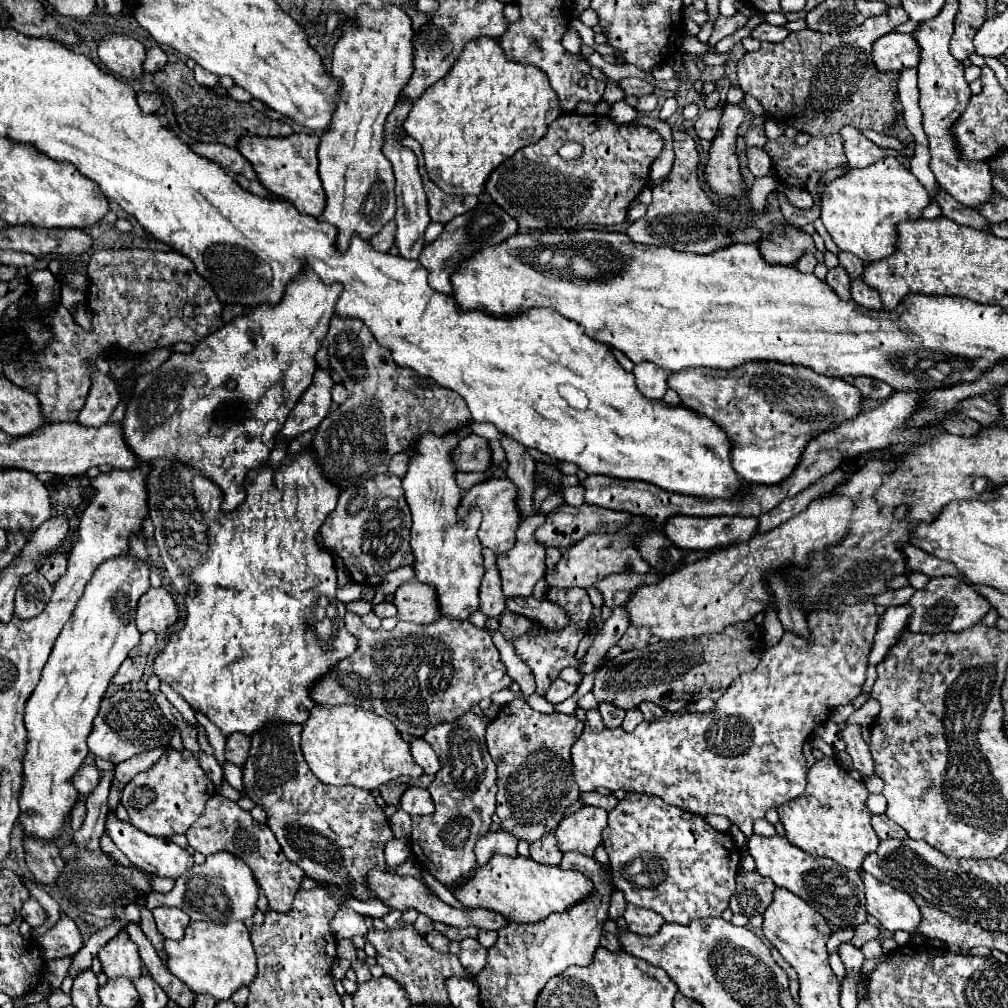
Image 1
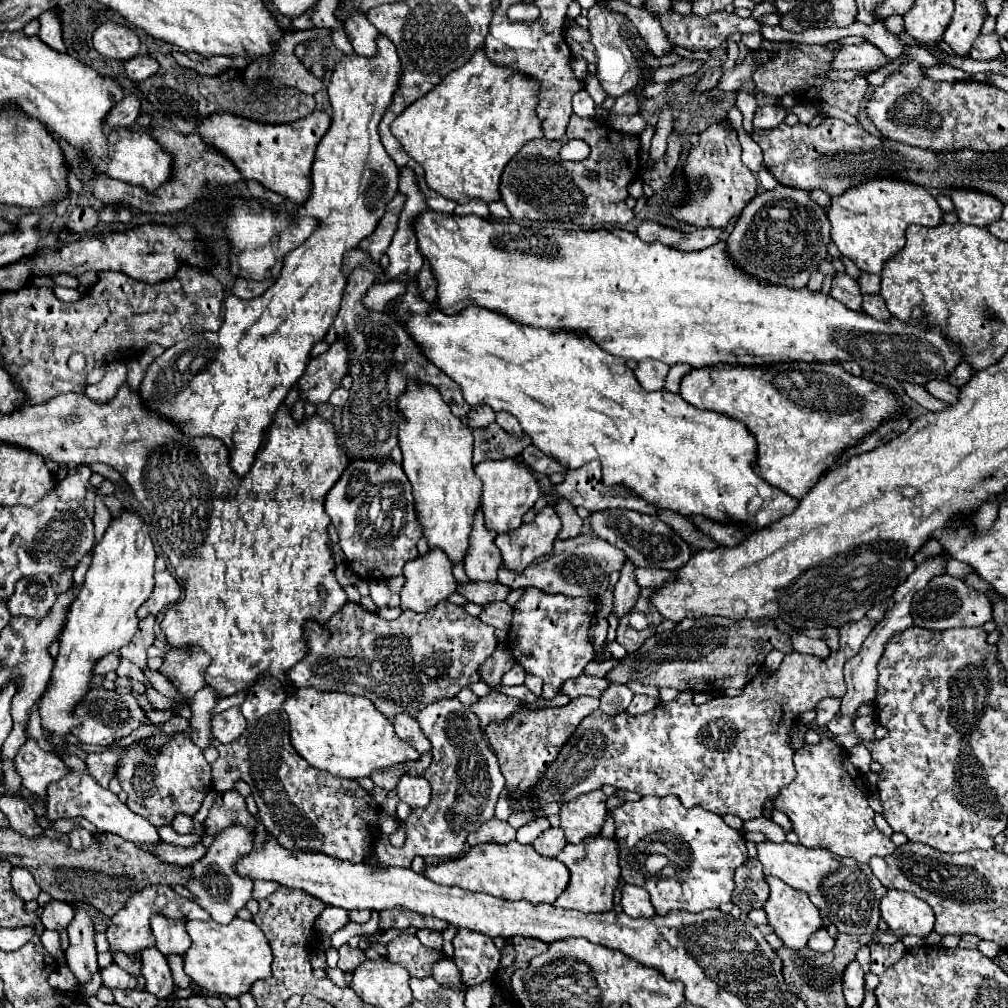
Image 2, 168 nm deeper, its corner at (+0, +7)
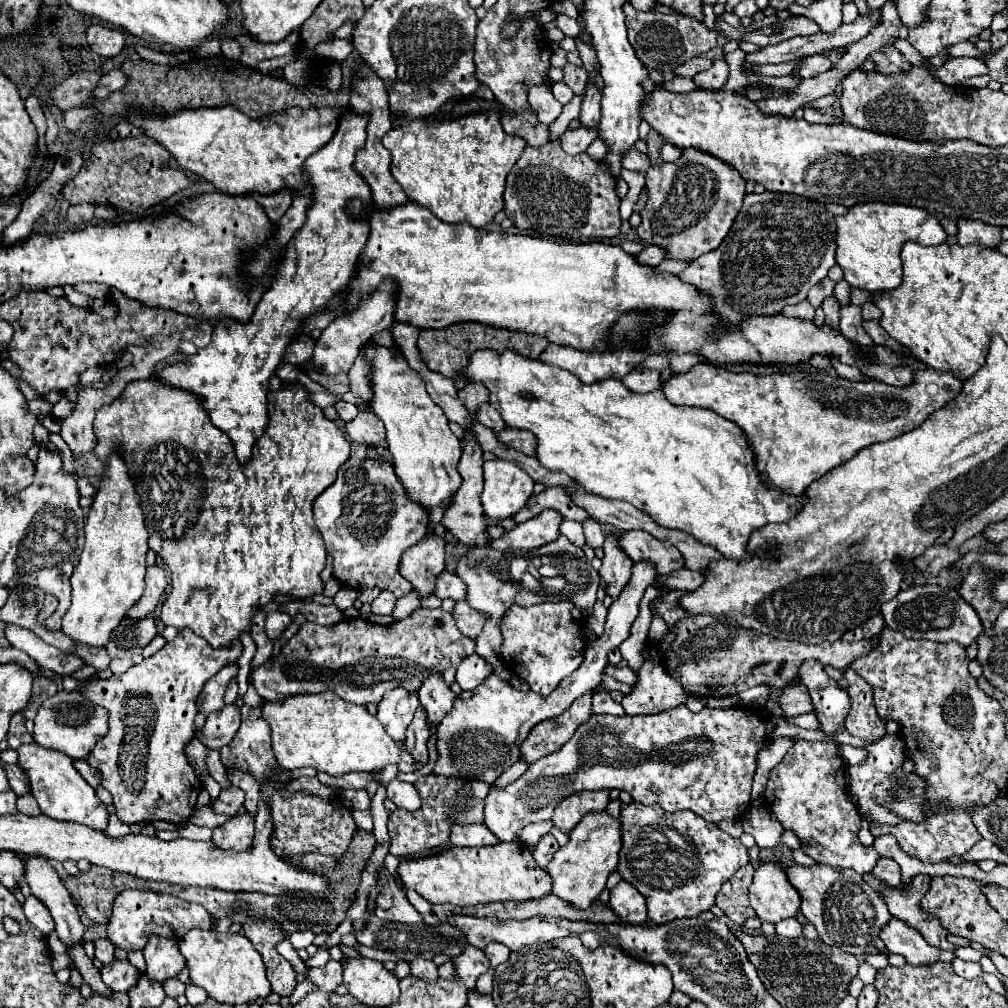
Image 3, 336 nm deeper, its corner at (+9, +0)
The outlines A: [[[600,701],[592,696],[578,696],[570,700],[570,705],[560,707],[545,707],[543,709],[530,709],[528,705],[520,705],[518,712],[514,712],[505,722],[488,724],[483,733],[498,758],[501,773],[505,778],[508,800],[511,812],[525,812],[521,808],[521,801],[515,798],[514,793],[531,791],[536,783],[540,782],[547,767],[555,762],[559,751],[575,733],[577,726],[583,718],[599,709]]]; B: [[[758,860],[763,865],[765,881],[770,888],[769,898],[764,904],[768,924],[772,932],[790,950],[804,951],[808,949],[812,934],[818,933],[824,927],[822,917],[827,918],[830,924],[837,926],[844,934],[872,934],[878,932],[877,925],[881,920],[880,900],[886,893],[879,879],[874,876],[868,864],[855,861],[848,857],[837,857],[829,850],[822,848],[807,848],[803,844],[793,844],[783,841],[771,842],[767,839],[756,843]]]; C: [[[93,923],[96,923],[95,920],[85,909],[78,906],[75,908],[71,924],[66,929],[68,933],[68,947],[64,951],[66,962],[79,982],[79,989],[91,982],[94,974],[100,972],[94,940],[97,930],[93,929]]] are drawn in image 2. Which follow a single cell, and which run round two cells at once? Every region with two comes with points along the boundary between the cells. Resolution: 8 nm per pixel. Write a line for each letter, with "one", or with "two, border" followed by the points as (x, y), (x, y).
A: one
B: two, border (765, 877), (767, 875), (779, 877), (789, 885), (801, 889), (822, 916)
C: one

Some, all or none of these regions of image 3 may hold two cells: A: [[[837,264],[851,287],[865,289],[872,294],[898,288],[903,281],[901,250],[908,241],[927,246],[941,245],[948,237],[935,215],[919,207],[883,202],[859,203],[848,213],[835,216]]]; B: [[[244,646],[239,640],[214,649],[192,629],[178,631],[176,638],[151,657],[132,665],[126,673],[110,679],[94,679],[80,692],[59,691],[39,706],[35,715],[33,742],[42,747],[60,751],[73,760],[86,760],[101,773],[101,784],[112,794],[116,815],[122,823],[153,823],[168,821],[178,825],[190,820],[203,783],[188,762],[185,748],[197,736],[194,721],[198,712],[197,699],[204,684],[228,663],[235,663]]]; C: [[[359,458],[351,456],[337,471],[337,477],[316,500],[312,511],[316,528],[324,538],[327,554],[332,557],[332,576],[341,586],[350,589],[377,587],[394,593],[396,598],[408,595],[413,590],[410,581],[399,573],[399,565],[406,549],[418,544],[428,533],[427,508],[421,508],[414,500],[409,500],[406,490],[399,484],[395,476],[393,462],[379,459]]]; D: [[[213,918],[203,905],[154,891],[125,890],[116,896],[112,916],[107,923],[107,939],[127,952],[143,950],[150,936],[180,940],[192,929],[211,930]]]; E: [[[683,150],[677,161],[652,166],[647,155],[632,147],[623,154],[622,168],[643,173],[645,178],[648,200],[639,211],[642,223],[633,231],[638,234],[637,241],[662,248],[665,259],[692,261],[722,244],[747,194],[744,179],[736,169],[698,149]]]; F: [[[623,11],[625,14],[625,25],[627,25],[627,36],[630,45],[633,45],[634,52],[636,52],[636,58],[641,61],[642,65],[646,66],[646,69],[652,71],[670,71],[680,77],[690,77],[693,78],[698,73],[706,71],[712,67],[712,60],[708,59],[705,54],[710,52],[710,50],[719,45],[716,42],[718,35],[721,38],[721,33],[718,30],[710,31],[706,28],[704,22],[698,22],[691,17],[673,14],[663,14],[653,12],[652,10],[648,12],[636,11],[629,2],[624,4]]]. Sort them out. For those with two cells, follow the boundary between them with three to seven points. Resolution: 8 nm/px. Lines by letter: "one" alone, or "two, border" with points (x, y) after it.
A: one
B: two, border (80, 691), (90, 701), (106, 710), (108, 722), (105, 734), (84, 759)
C: one
D: one
E: one
F: two, border (704, 56), (693, 56), (673, 70)

